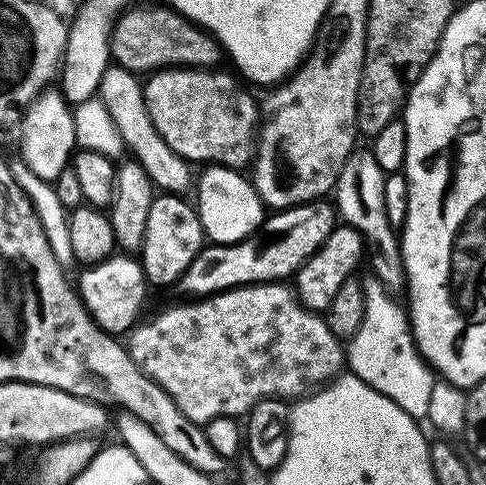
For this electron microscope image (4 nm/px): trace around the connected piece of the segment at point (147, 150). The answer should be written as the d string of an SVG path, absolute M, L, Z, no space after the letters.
M111 65L106 68L105 75L101 79L98 97L107 107L125 150L130 151L129 154L138 160L138 164L145 169L150 180L154 182L155 188L162 193L186 193L189 187L191 190L191 164L176 153L172 153L164 137L156 133L156 125L152 125L152 117L148 117L148 109L144 105L144 93L139 78L133 72Z

